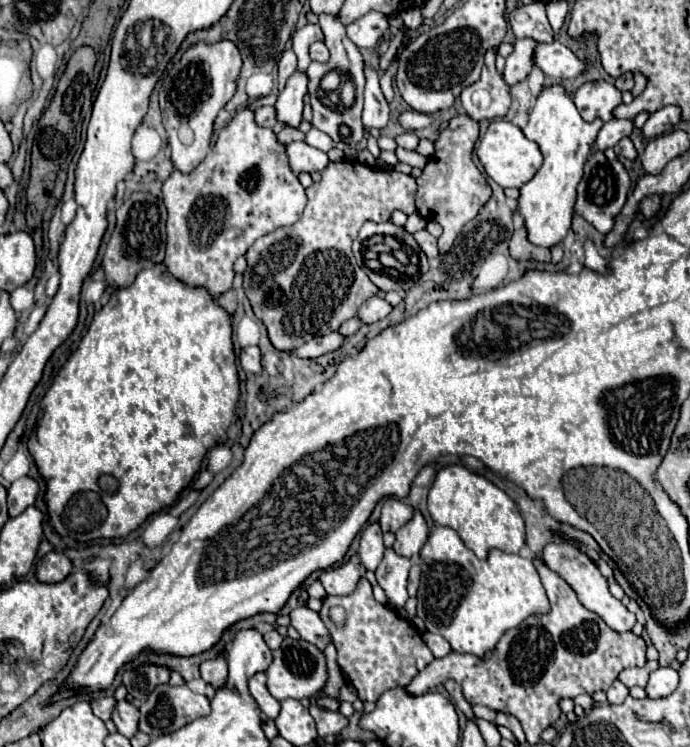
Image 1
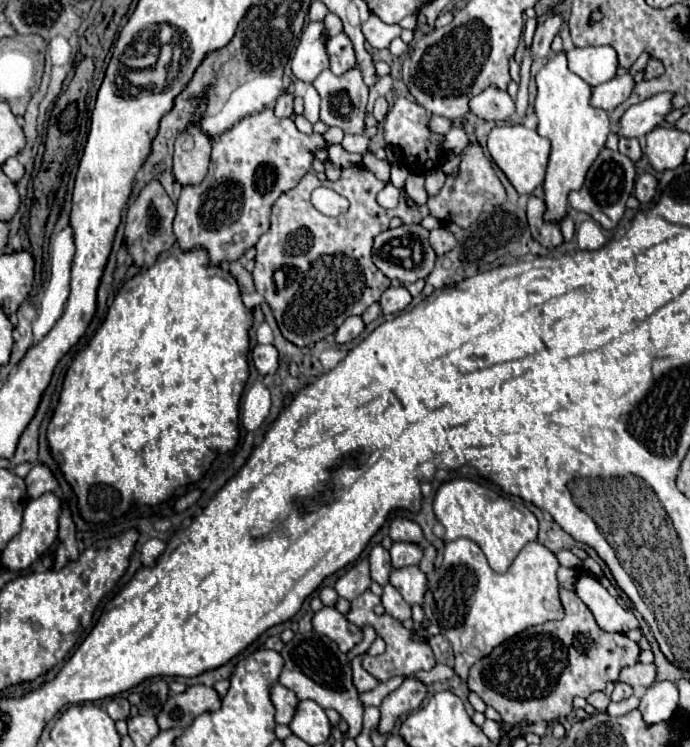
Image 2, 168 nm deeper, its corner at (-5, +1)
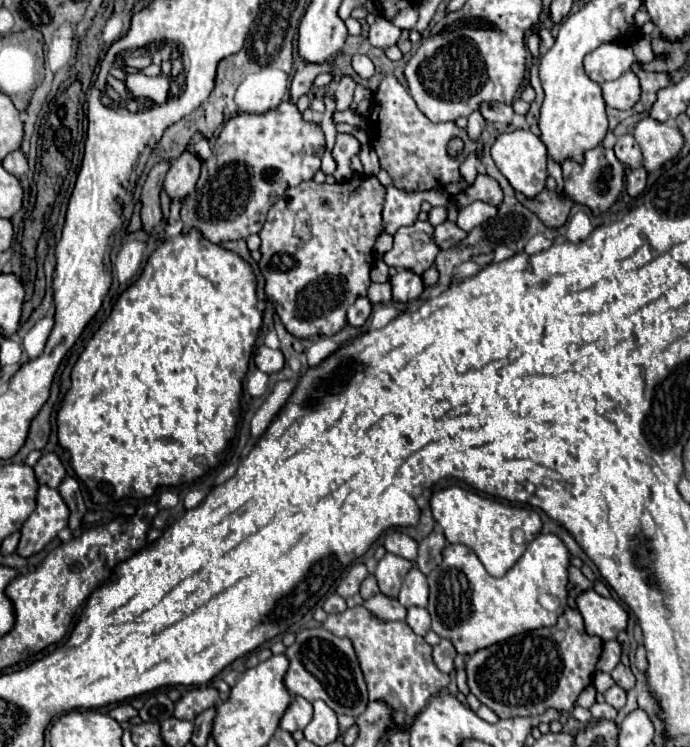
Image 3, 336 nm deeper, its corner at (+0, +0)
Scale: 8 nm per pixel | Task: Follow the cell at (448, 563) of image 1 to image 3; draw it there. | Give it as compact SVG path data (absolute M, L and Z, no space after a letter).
M539 534L527 544L525 554L503 576L493 578L481 560L463 544L447 544L443 562L427 576L429 604L427 612L433 620L433 632L453 642L455 650L471 656L485 646L493 646L511 636L553 626L567 604L567 566L569 552L559 536Z

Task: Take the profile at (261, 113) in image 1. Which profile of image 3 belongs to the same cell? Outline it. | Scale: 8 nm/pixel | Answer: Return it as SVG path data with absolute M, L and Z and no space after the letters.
M303 64L303 66L295 72L295 76L293 76L293 80L291 80L289 100L291 100L291 102L297 102L303 94L307 94L309 88L311 88L311 84L313 84L313 80L315 80L315 76L321 74L321 72L329 72L329 64L323 64L323 66Z

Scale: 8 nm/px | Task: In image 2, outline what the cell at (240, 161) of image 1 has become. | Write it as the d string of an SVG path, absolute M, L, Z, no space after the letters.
M264 109L256 115L244 117L238 121L232 129L222 133L212 143L212 161L210 171L204 177L200 185L188 185L182 187L180 199L178 199L178 215L174 219L174 235L178 239L178 245L184 249L192 249L196 245L202 245L210 253L210 261L214 265L220 265L224 261L234 261L244 255L244 251L252 245L256 245L258 237L268 231L270 227L270 207L276 203L276 199L284 193L296 187L296 183L312 169L314 151L324 149L326 139L318 133L304 135L296 129L294 121L290 117L278 119L272 109Z

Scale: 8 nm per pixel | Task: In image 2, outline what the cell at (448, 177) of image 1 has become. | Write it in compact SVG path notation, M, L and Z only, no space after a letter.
M472 143L462 151L460 175L446 179L442 191L428 199L428 209L430 209L430 215L434 215L436 219L440 219L444 223L458 223L462 229L466 229L470 223L474 223L478 219L484 203L500 205L500 203L504 203L504 199L506 199L504 185L500 183L498 175L494 173L490 159L484 157L482 147L478 143Z

